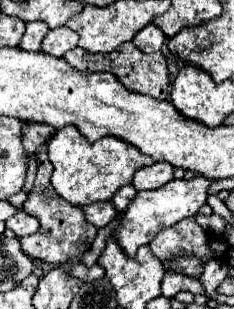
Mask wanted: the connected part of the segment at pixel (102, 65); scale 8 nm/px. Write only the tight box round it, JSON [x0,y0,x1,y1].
[63,42,169,100]

